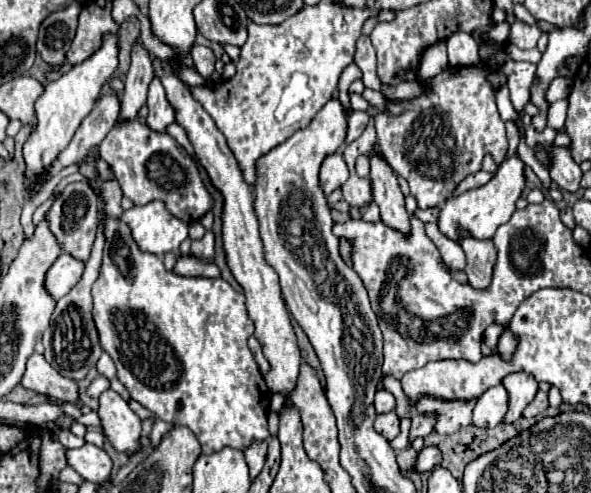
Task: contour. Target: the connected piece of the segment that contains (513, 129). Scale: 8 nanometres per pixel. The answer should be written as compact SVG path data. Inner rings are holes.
M507 122L507 138L509 138L509 152L507 156L513 156L517 152L517 144L519 144L519 126L515 122Z

